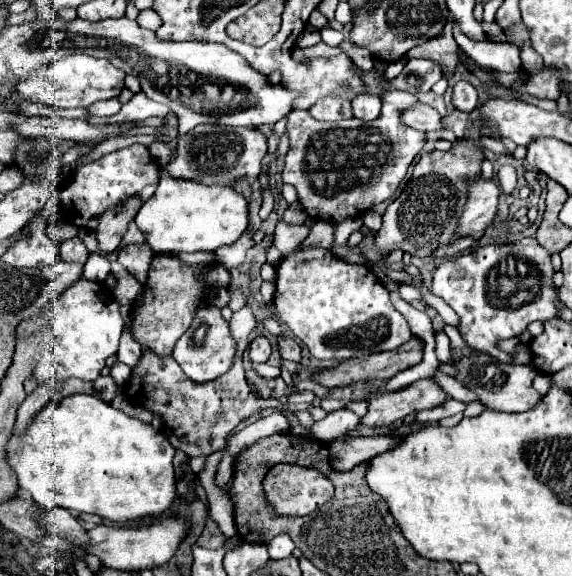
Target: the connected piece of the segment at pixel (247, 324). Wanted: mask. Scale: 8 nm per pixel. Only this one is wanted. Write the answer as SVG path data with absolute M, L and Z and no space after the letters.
M246 305L240 311L236 311L230 319L230 331L234 341L238 343L238 357L234 365L218 379L196 383L184 375L180 365L172 357L158 357L150 351L146 351L140 359L140 363L132 369L132 377L126 385L128 399L134 405L146 407L152 413L162 417L162 431L166 433L168 441L174 445L174 449L180 449L188 457L198 455L210 455L214 451L220 451L226 447L226 437L230 431L252 413L266 409L266 407L278 407L276 399L256 399L250 395L250 387L244 379L242 369L242 351L248 347L248 335L256 329L256 317L252 309Z

